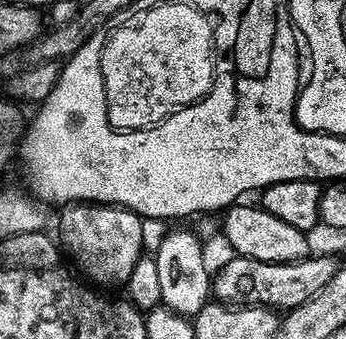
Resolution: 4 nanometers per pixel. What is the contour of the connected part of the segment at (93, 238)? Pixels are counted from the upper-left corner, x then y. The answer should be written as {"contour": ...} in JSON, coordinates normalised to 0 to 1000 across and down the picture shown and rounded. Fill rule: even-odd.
{"contour":[[[251,593],[185,602],[173,622],[173,714],[202,761],[211,758],[234,791],[249,794],[260,832],[327,829],[370,814],[413,746],[416,655],[393,625],[327,602]]]}

